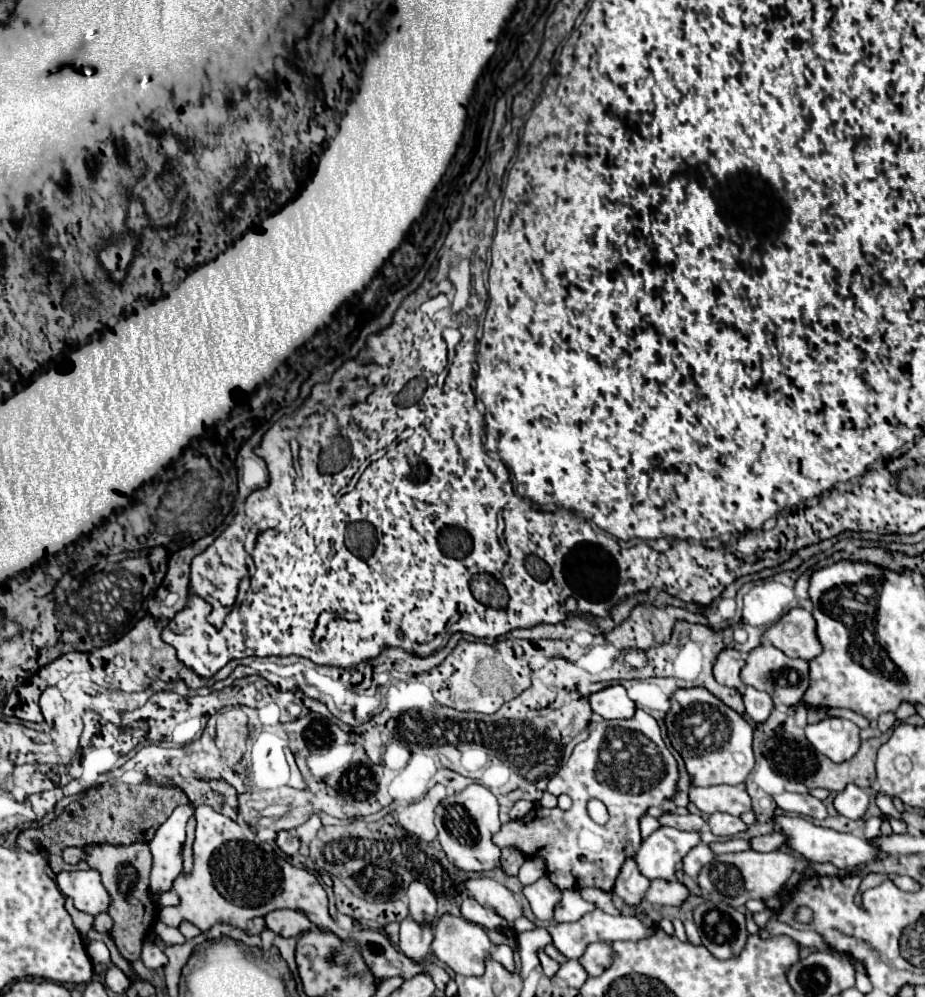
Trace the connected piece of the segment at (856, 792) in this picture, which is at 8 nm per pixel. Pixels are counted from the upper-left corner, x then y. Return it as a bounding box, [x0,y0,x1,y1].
[834,785,868,819]

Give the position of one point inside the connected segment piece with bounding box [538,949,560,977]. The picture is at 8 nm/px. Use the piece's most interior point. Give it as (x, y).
(550, 966)

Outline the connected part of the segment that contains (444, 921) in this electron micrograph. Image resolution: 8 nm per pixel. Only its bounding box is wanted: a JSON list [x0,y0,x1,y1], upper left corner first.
[432,915,490,975]

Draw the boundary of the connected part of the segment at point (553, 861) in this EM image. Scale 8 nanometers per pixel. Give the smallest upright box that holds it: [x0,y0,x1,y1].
[494,709,678,891]

